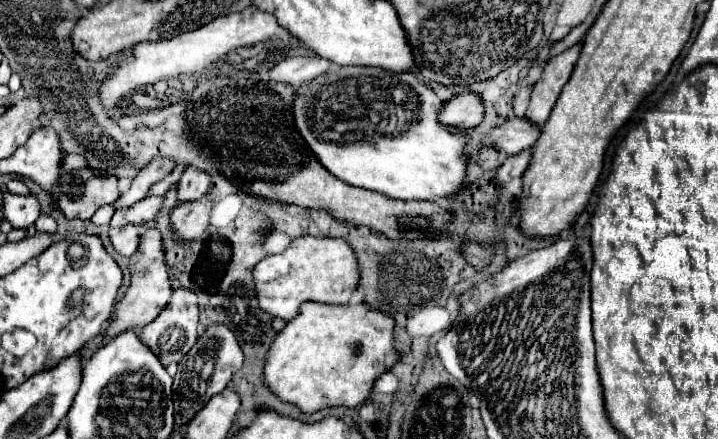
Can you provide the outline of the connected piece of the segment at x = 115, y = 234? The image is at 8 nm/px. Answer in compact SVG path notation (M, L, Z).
M126 225L122 229L110 229L108 231L112 247L122 257L130 257L136 251L136 247L138 247L138 235L140 235L140 227L136 227L136 225Z

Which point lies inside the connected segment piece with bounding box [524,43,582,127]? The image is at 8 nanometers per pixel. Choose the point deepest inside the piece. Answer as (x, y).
(556, 74)

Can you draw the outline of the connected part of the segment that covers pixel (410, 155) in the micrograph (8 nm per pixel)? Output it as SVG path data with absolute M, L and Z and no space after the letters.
M332 65L328 73L320 75L312 83L294 87L294 91L296 99L292 103L292 115L296 131L306 141L318 163L344 183L386 193L394 199L424 201L454 197L462 189L466 177L466 159L462 157L466 145L464 131L436 123L442 101L432 89L420 83L414 73L394 73L378 67Z

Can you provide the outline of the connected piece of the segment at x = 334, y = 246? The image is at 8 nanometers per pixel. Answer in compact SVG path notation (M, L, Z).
M296 237L282 253L262 259L254 269L254 289L262 311L284 321L296 315L300 303L348 303L358 283L358 265L354 251L344 239L332 237Z

